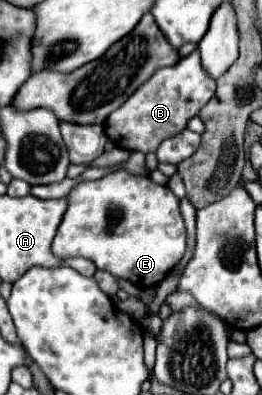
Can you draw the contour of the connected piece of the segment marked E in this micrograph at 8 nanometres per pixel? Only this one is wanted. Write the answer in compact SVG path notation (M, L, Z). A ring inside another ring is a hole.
M117 170L99 180L79 182L67 200L69 208L53 238L57 258L89 258L99 270L115 278L125 278L139 288L153 288L185 254L185 224L179 200L167 186L151 182L149 176Z

